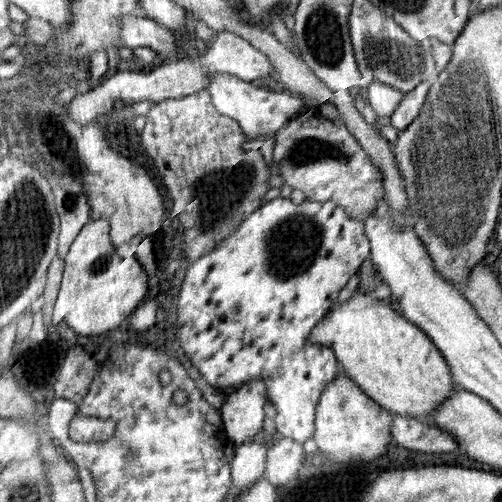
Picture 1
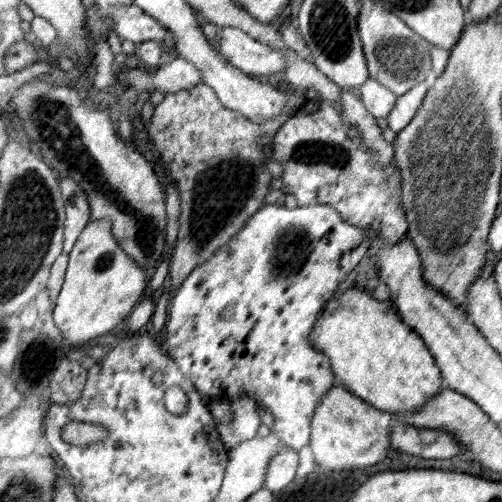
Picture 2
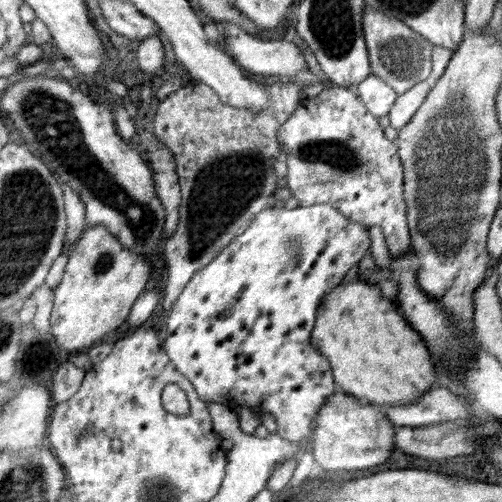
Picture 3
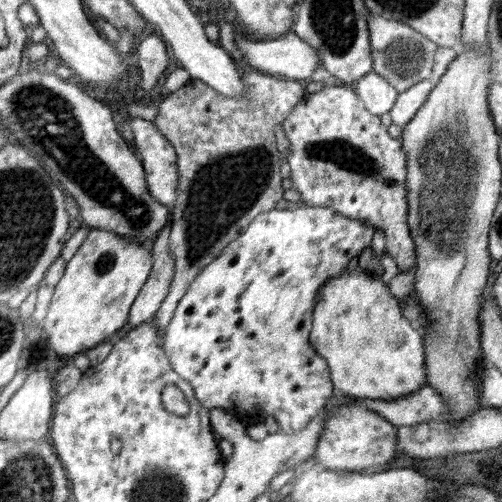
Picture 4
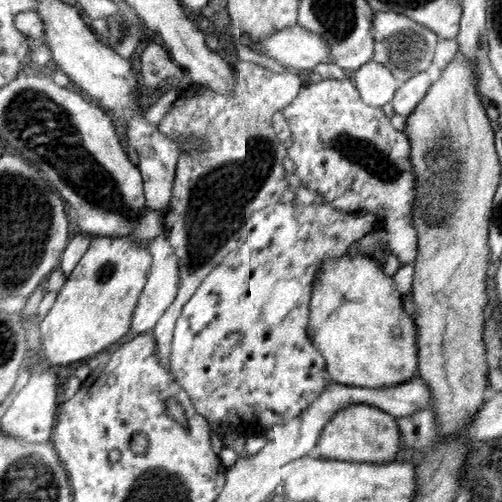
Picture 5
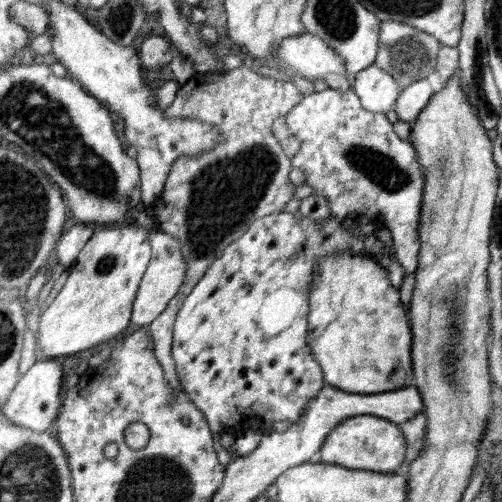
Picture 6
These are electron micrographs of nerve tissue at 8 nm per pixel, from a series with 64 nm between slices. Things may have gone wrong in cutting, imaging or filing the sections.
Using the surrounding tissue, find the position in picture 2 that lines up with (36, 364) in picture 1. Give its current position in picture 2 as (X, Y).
(31, 368)

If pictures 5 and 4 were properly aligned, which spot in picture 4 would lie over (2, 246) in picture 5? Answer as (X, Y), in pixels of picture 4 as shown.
(1, 238)

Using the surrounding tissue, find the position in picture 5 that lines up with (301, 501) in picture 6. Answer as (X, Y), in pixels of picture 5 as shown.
(300, 493)

